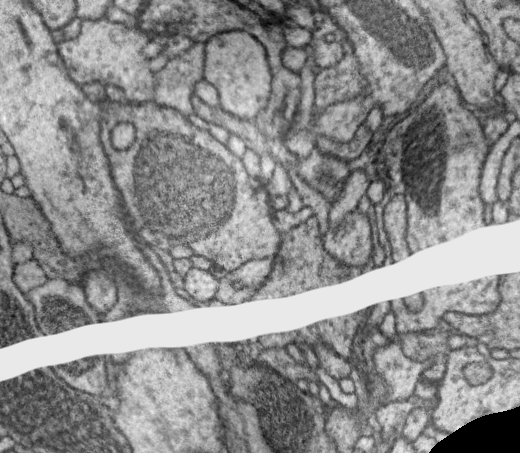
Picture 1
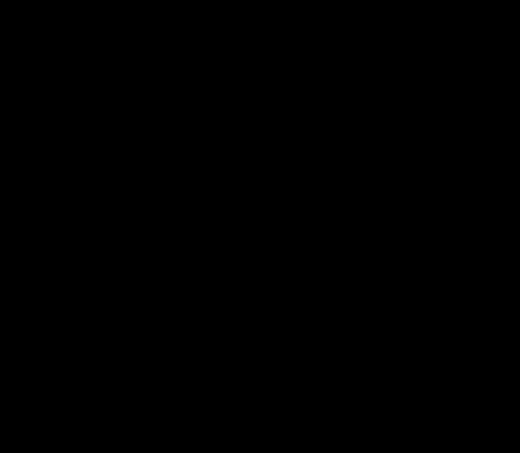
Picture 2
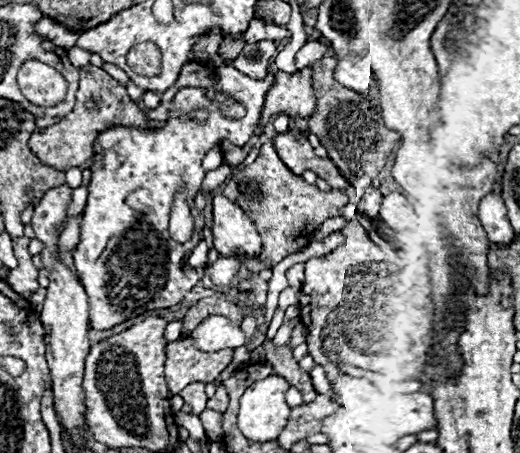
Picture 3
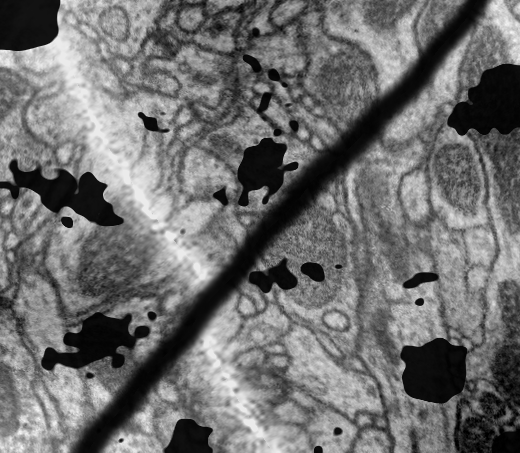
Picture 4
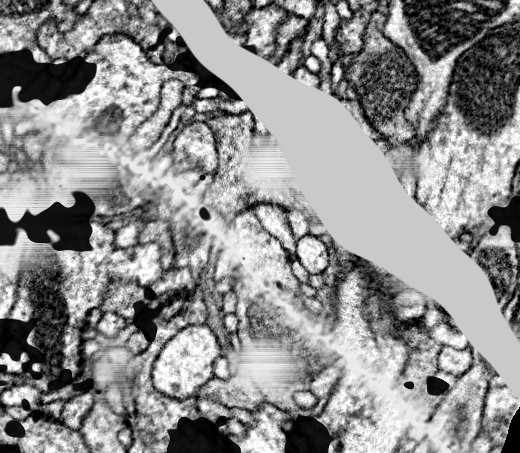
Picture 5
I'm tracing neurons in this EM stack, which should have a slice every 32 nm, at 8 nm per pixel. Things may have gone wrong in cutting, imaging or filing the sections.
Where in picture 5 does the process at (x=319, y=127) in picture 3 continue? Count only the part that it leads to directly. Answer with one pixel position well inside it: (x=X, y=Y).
(x=385, y=76)

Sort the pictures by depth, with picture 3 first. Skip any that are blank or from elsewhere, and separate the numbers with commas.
3, 4, 1, 5

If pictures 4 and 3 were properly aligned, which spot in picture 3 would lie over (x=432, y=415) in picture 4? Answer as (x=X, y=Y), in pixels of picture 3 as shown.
(x=488, y=414)

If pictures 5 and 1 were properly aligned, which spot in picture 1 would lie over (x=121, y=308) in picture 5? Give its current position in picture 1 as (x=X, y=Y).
(x=332, y=72)

